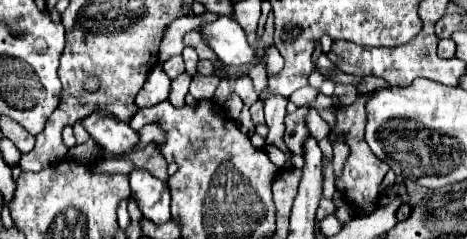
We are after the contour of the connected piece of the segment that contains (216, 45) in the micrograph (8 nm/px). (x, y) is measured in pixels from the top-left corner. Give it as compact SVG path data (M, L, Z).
M220 16L208 24L202 24L196 28L196 32L208 42L208 46L226 66L242 66L254 63L256 59L259 62L255 51L248 46L240 24L228 16Z

